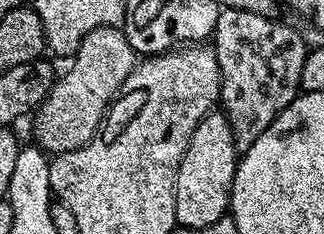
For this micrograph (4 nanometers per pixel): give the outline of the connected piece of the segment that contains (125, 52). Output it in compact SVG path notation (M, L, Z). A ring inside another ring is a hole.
M100 27L87 33L81 41L74 62L76 64L65 75L63 72L57 78L52 92L36 108L31 120L36 134L35 146L53 156L85 147L96 136L126 77L130 77L136 66L138 56L120 27Z

